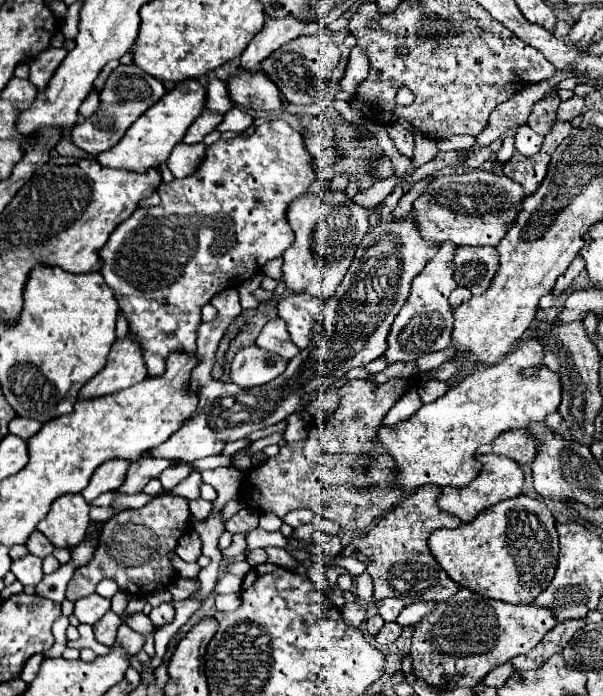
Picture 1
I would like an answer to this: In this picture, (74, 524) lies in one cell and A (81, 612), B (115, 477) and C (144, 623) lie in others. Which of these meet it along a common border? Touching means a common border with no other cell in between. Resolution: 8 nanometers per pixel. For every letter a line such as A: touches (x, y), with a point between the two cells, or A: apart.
A: apart
B: touches (83, 498)
C: apart

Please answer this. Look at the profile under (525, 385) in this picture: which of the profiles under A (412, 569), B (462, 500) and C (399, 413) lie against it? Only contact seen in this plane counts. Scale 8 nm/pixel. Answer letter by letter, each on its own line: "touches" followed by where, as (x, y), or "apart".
A: touches (421, 486)
B: touches (470, 481)
C: touches (404, 419)

